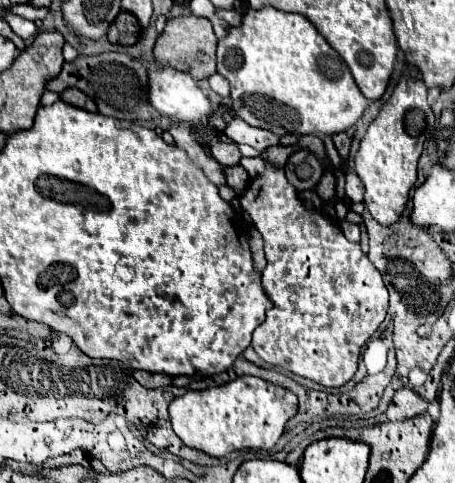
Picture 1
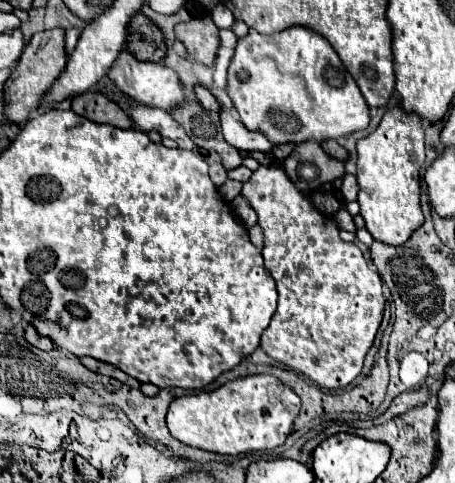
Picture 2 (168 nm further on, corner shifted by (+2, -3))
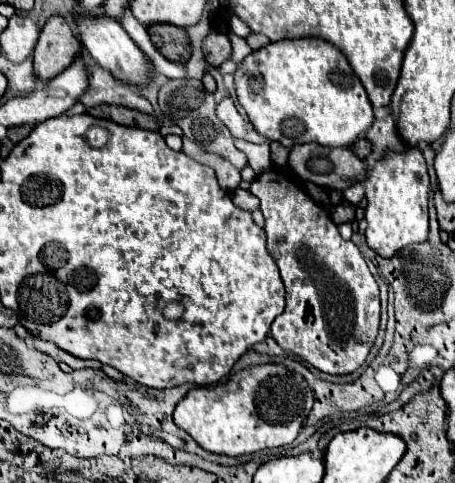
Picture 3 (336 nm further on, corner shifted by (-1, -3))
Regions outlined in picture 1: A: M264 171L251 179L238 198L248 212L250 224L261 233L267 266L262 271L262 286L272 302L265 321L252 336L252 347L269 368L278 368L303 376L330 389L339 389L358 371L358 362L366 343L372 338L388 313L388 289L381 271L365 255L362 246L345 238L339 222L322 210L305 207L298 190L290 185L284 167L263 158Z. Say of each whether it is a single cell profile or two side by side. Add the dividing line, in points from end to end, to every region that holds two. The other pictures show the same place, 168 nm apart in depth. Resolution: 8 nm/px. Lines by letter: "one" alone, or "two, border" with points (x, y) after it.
A: one

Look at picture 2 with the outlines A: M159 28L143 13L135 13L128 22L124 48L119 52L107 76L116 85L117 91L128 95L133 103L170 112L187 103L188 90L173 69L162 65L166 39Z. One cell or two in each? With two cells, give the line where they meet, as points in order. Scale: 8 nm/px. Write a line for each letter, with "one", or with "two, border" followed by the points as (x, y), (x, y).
A: two, border (124, 48), (140, 60), (161, 62)

